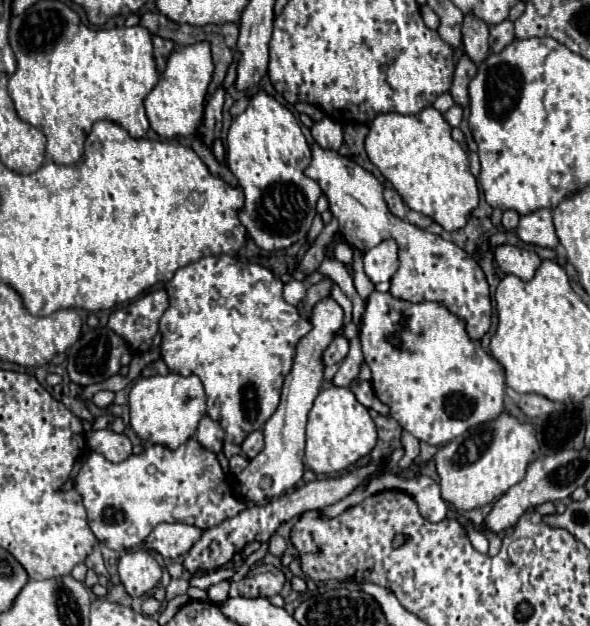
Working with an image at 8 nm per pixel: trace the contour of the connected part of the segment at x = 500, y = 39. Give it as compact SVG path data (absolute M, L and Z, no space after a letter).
M504 20L496 26L490 26L490 48L492 52L502 52L506 44L514 40L514 24L510 20Z

